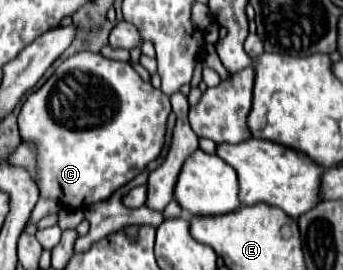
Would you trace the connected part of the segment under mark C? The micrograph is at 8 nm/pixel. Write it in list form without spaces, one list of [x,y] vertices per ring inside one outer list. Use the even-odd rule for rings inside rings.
[[[92,52],[70,56],[42,88],[26,98],[18,114],[22,140],[36,148],[40,196],[54,200],[68,210],[86,210],[96,202],[108,200],[160,154],[170,110],[170,98],[144,82],[128,62],[108,60]]]

